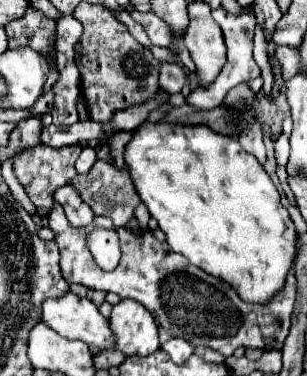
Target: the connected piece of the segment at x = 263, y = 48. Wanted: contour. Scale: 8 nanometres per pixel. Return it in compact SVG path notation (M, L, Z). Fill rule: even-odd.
M256 25L255 27L253 56L261 69L261 77L264 81L261 91L265 94L270 94L274 78L267 58L267 42L265 41L263 30L259 27L259 25Z

